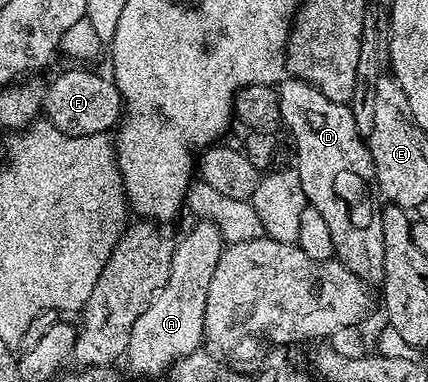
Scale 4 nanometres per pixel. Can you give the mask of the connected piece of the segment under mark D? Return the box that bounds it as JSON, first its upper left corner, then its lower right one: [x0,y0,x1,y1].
[278,77,384,285]

